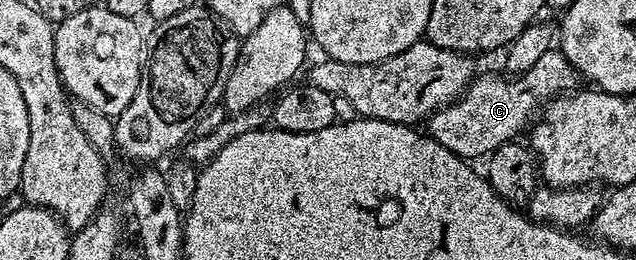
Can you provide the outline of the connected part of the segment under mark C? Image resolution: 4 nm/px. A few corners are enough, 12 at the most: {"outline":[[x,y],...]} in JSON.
{"outline":[[558,50],[514,78],[476,75],[427,135],[465,161],[486,158],[578,89]]}

